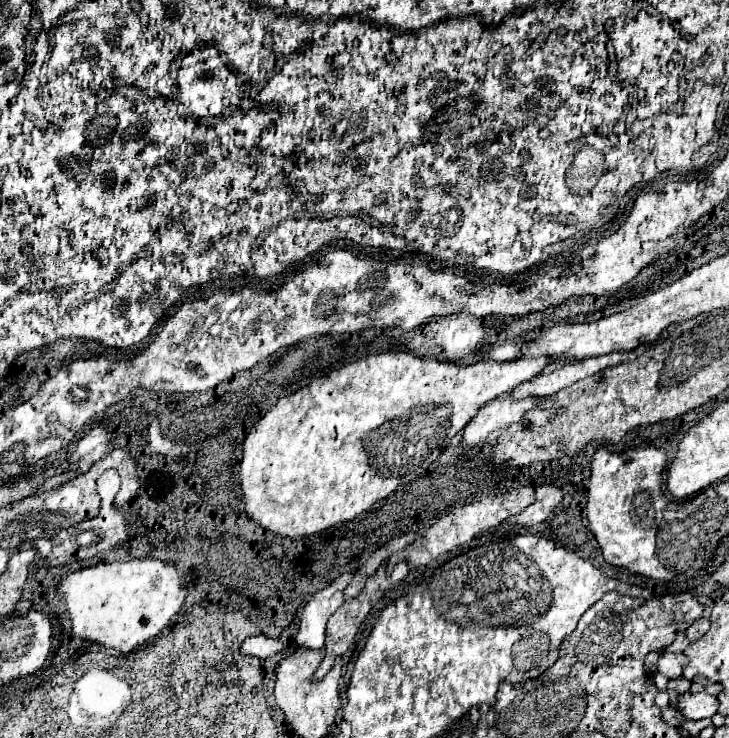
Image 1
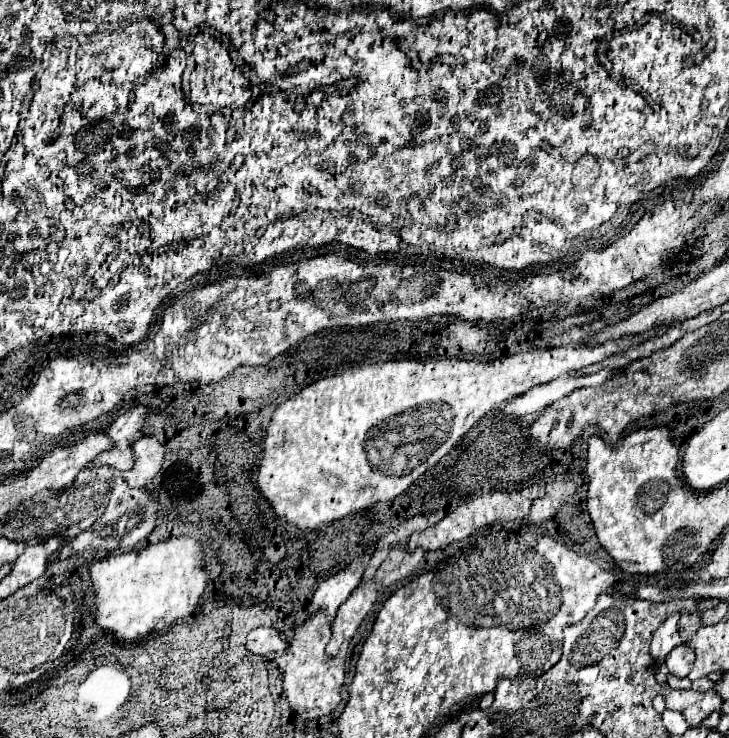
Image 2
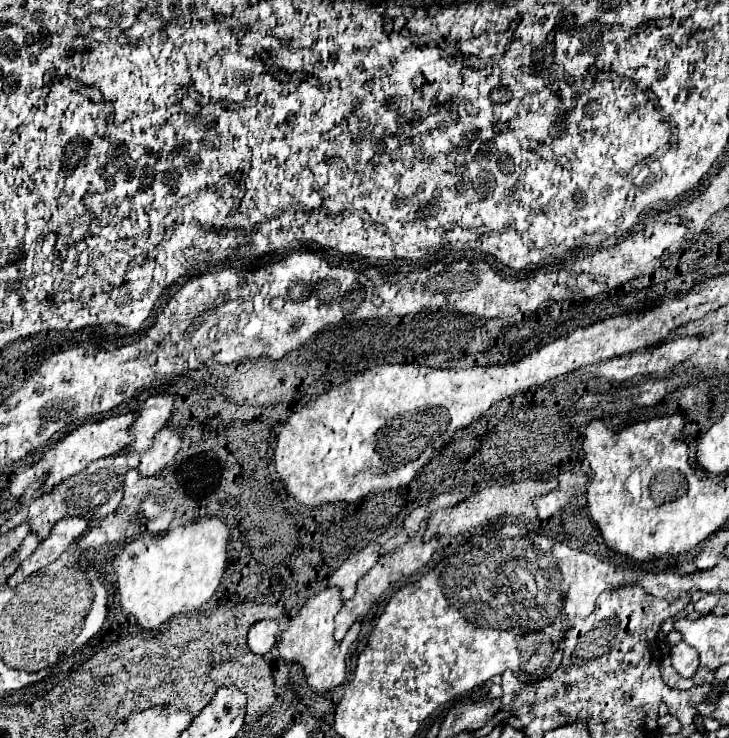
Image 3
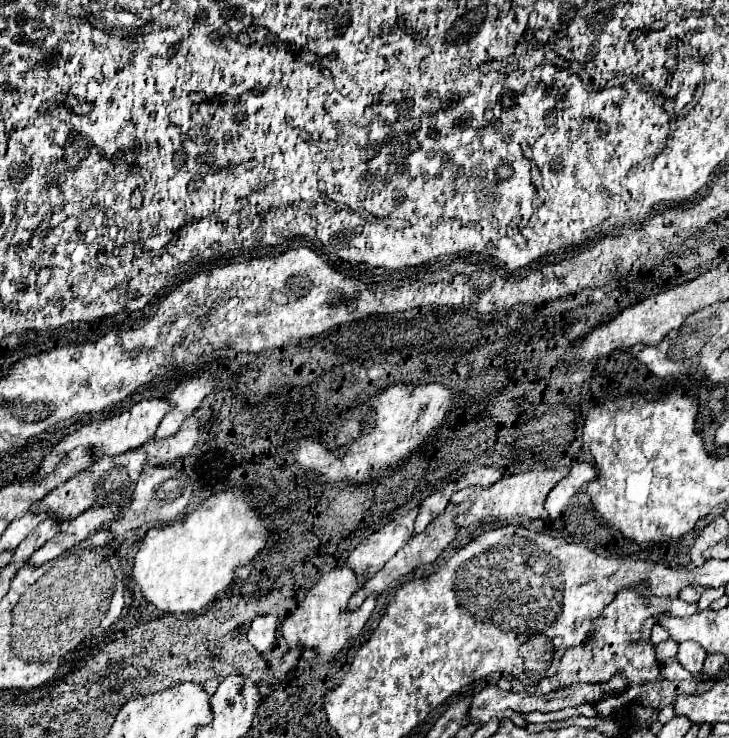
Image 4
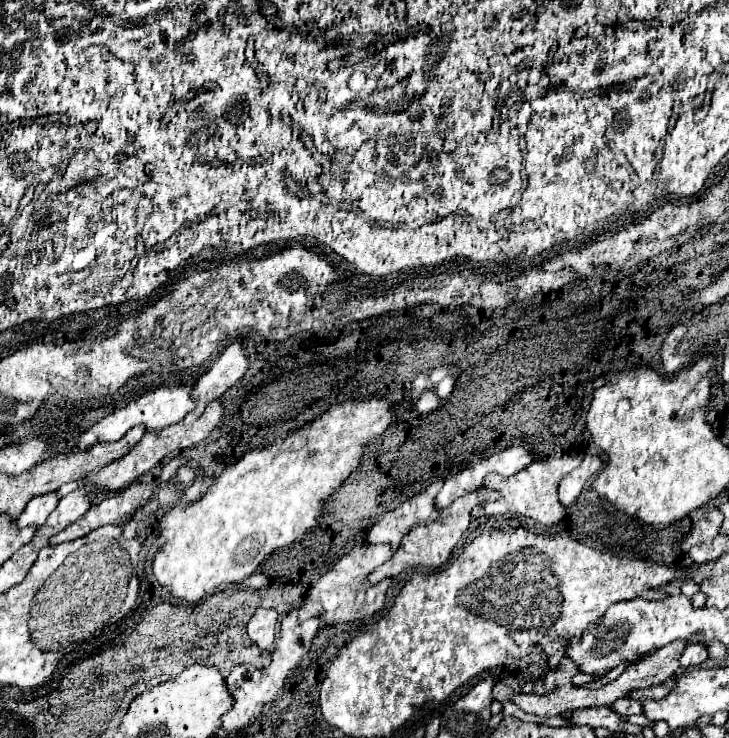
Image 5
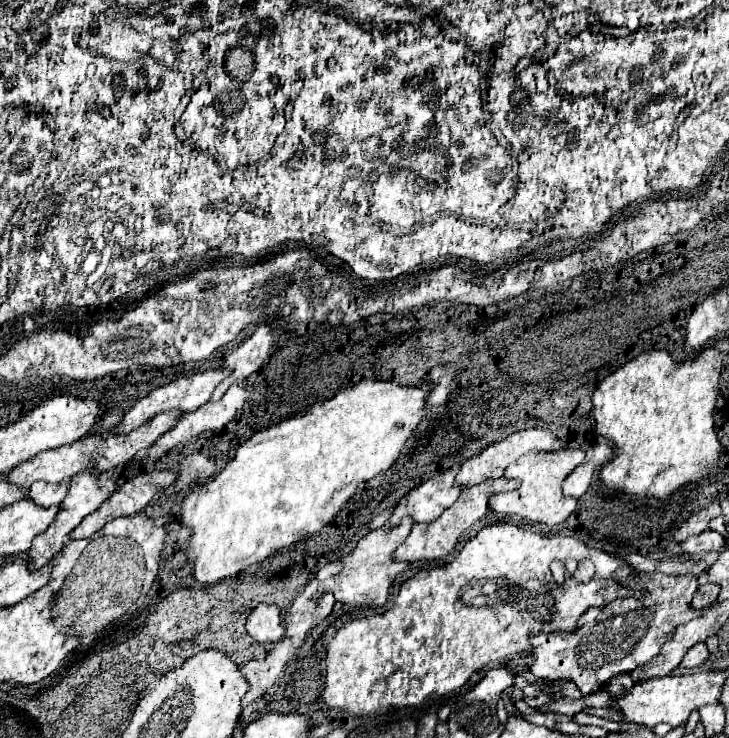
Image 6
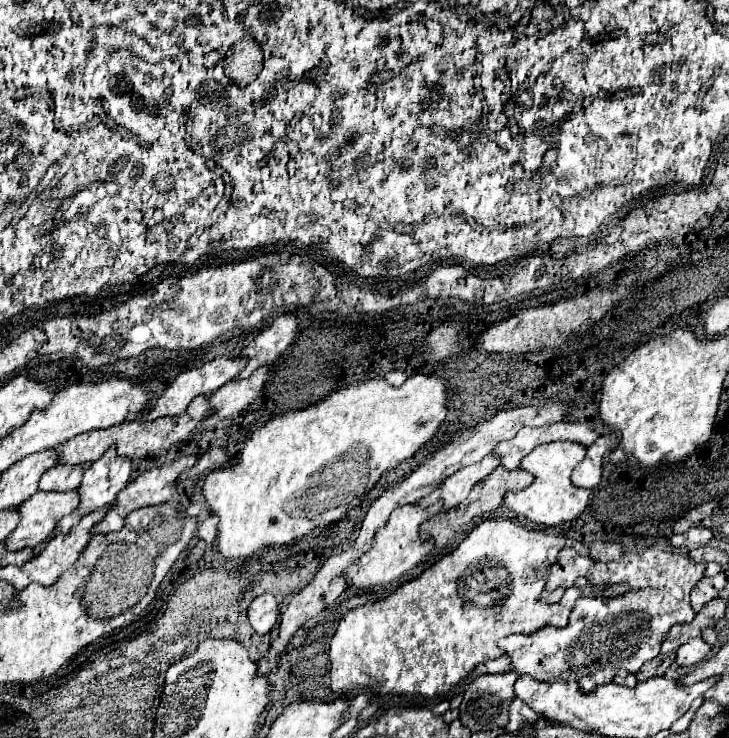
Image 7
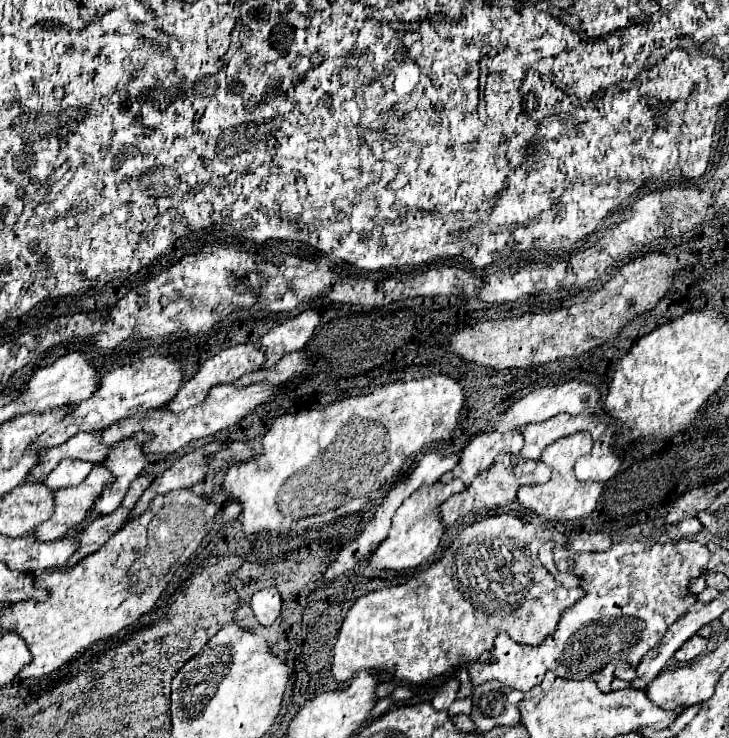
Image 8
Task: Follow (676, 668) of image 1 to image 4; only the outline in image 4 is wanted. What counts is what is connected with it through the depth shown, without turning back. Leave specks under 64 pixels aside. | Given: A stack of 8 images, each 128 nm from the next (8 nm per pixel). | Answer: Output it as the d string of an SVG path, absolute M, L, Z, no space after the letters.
M682 642L680 648L678 648L678 662L688 670L688 672L700 672L702 670L702 664L704 664L704 658L706 658L706 652L704 648L700 648L700 644L696 642Z

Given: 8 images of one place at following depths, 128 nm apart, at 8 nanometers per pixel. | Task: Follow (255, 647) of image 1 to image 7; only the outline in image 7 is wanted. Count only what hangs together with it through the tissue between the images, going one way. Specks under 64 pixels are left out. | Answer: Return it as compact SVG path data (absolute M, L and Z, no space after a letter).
M260 594L248 606L248 620L258 634L270 634L278 620L278 602L274 594Z

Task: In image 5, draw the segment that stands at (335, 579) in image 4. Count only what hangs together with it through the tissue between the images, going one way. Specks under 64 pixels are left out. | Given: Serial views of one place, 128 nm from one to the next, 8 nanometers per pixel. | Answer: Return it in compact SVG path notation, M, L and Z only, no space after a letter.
M362 544L358 548L354 548L352 552L348 552L346 556L342 556L336 566L326 572L308 592L308 596L304 598L302 610L300 614L304 618L310 618L312 614L316 614L316 610L322 608L322 622L328 622L330 626L338 628L356 620L364 620L370 618L374 612L378 612L384 606L384 598L386 598L386 590L392 582L392 578L386 578L378 584L366 584L368 574L378 566L384 564L386 560L390 560L392 556L392 546L390 544Z

